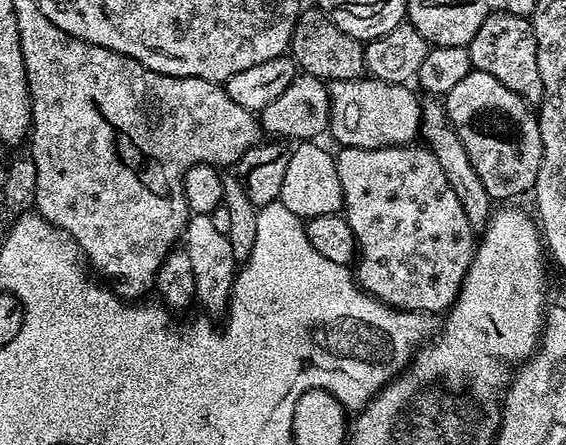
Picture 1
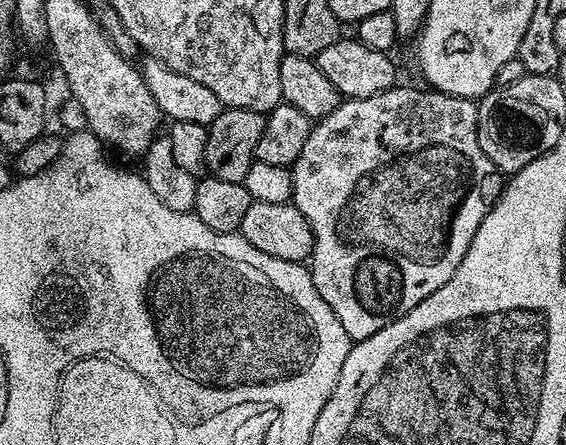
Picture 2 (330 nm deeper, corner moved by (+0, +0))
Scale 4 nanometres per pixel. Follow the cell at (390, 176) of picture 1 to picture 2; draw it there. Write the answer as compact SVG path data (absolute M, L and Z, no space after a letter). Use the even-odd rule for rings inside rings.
M400 87L387 88L386 91L374 94L370 98L345 99L337 104L333 112L313 123L310 138L306 138L306 146L302 146L302 154L298 154L298 158L290 166L292 169L291 203L295 204L298 210L302 210L314 234L314 246L310 257L312 281L318 294L326 302L326 306L334 310L338 322L342 322L346 334L353 342L370 338L378 330L386 327L390 321L414 310L414 306L430 298L434 290L450 282L474 234L478 234L478 226L482 226L482 218L486 218L488 209L496 205L496 199L500 197L506 183L500 169L494 166L494 162L490 162L490 158L486 158L482 146L478 146L477 101L458 98L445 92L425 90L423 87L420 87L421 89Z

